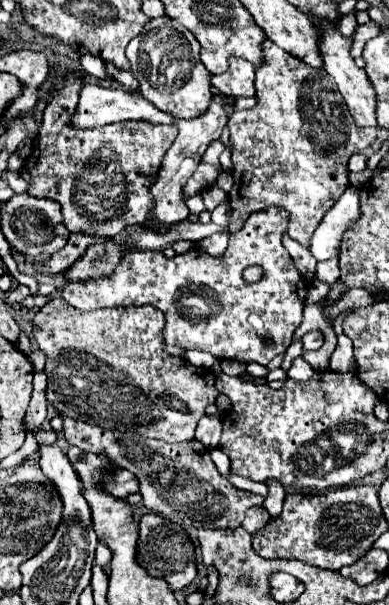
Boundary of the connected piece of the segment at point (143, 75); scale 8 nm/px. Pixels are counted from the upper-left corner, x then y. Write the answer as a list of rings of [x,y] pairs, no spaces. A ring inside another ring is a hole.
[[[167,17],[151,19],[143,27],[143,33],[131,39],[131,43],[127,45],[127,59],[131,61],[131,73],[139,81],[141,95],[163,113],[169,113],[175,119],[191,119],[199,117],[199,113],[203,113],[203,109],[207,109],[207,105],[211,103],[211,73],[207,73],[203,69],[203,63],[199,61],[199,41],[177,21],[169,21]]]

